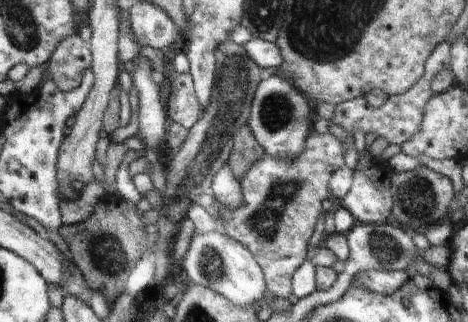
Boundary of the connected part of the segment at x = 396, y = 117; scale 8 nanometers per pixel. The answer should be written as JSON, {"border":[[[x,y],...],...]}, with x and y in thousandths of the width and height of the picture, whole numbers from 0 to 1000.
{"border":[[[944,127],[910,183],[908,220],[902,242],[895,242],[885,267],[878,267],[865,289],[831,295],[825,317],[803,335],[795,329],[778,301],[761,301],[741,314],[731,314],[718,326],[714,366],[718,385],[731,391],[735,404],[754,422],[756,398],[769,398],[780,416],[799,410],[806,422],[818,422],[833,450],[857,453],[893,404],[902,379],[904,335],[912,311],[927,295],[921,276],[925,242],[940,224],[940,211],[962,205],[964,137]]]}

